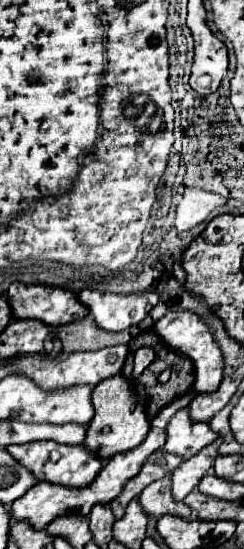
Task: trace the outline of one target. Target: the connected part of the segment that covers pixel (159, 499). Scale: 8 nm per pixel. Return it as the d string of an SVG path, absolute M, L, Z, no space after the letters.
M169 476L151 482L139 496L143 510L149 516L161 518L165 514L173 514L173 516L181 516L181 518L189 518L191 510L189 506L185 506L185 502L173 502L173 494L171 494L171 482Z

